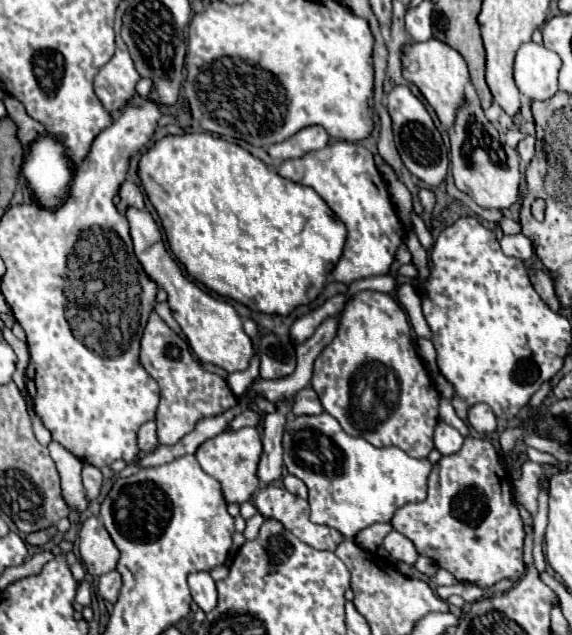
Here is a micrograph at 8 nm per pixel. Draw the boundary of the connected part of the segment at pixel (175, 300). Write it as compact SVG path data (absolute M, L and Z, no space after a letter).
M128 208L124 216L130 226L134 256L142 264L148 278L152 282L156 282L158 288L166 290L172 316L178 322L178 326L182 328L182 332L186 334L186 338L190 340L190 346L194 348L196 356L202 362L210 362L210 364L226 370L228 374L246 370L246 366L250 364L250 358L254 354L254 348L252 348L252 340L242 330L242 320L240 320L238 312L234 310L234 306L228 304L226 300L218 300L218 298L210 296L208 292L200 290L192 280L188 280L182 274L178 264L166 252L158 224L154 222L154 218L148 210Z

